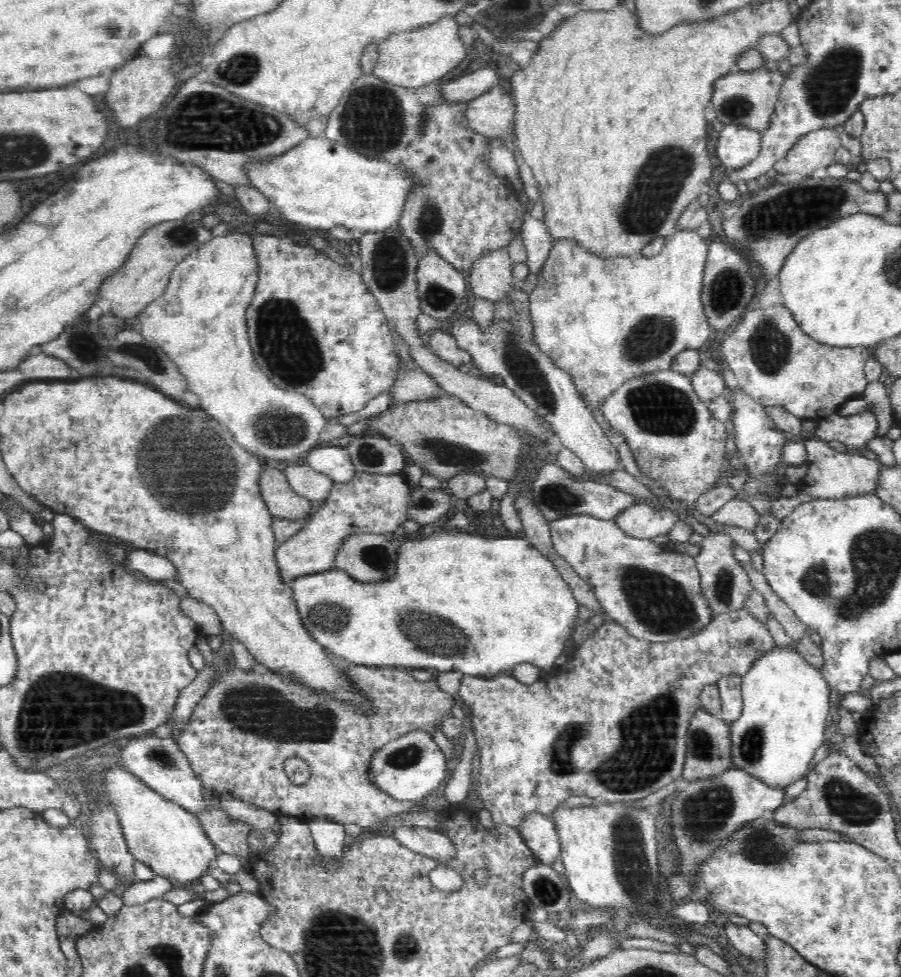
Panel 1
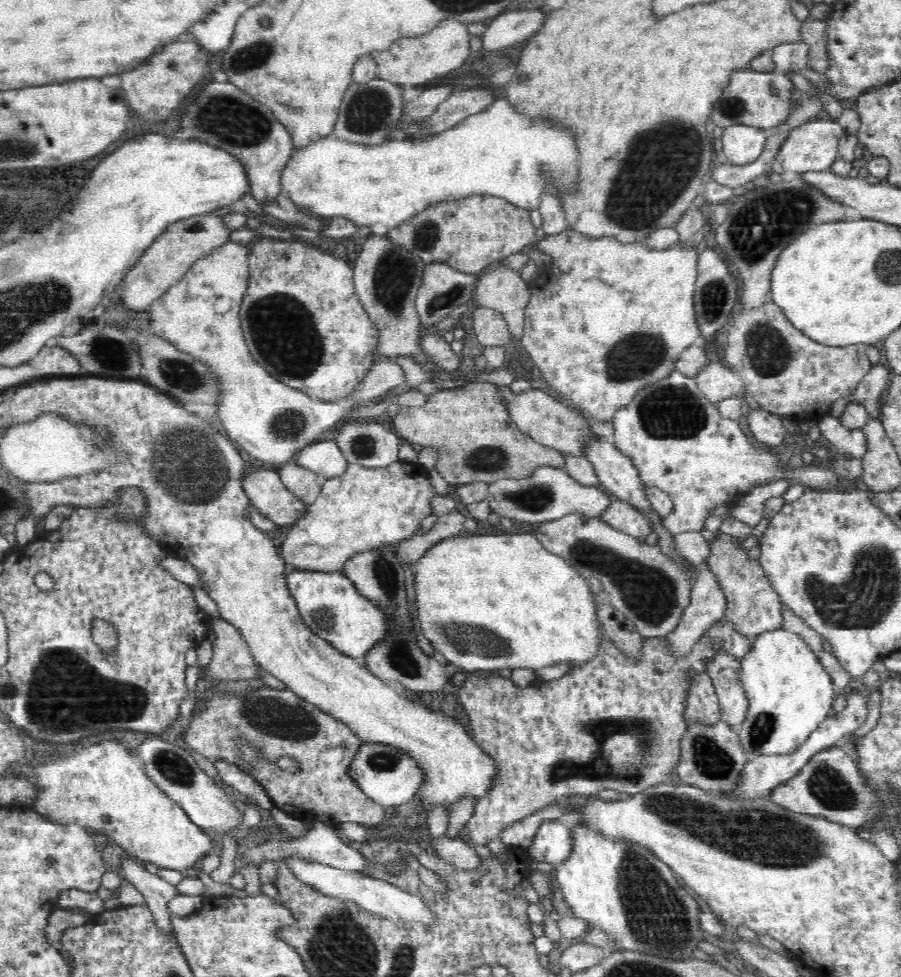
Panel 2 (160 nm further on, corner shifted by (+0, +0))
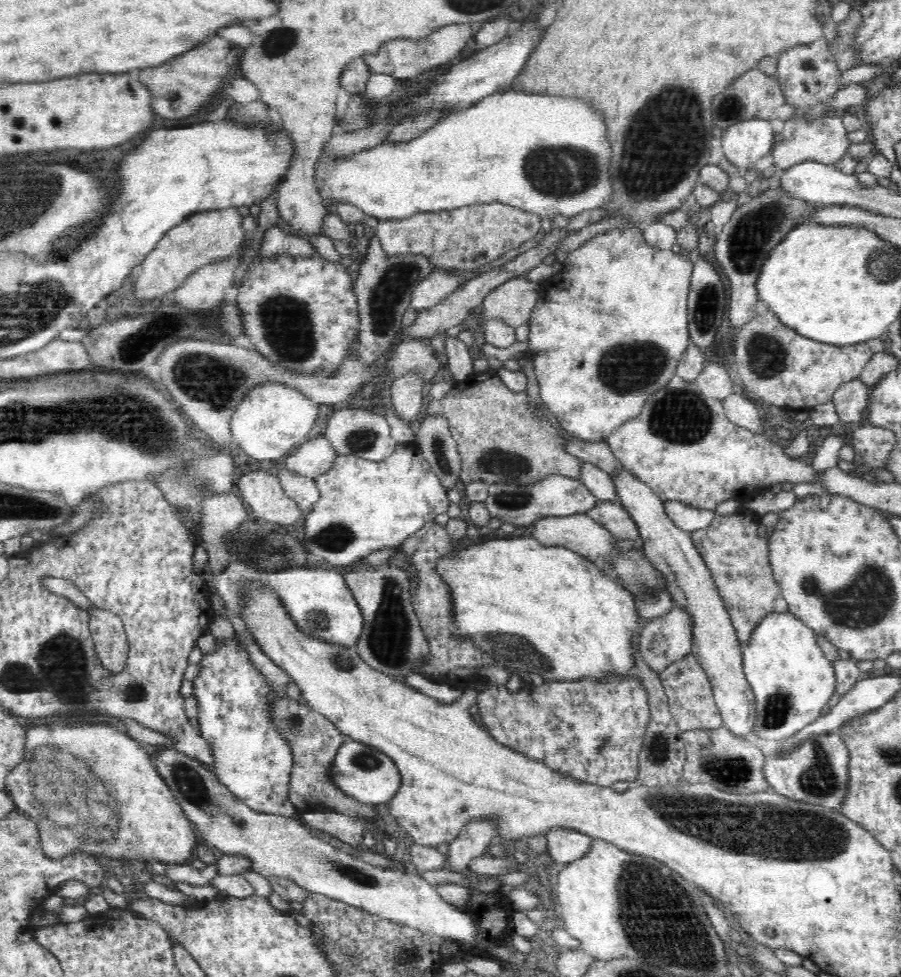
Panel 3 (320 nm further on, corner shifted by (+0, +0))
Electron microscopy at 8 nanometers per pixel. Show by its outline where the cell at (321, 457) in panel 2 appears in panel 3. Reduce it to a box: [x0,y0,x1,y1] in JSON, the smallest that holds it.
[282,436,337,479]

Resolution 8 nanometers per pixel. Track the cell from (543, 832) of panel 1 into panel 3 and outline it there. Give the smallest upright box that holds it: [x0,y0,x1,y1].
[545,827,593,864]

